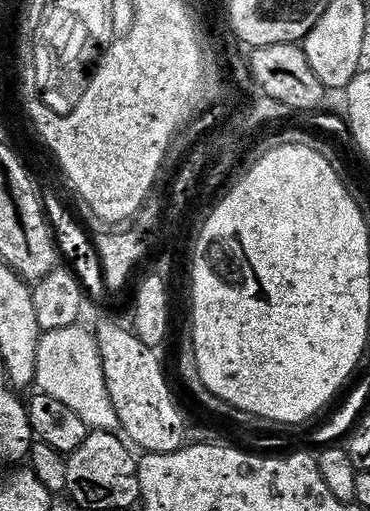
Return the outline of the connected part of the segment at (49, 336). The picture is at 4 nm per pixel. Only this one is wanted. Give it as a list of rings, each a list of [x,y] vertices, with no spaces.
[[[77,324],[43,333],[36,352],[34,381],[41,393],[60,400],[60,404],[68,404],[68,408],[72,408],[72,412],[76,412],[80,420],[84,420],[87,431],[103,430],[113,434],[119,429],[118,417],[102,371],[98,339],[91,331],[89,334],[83,326]]]

